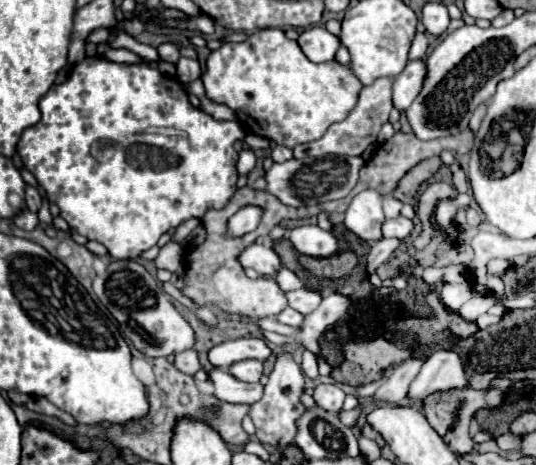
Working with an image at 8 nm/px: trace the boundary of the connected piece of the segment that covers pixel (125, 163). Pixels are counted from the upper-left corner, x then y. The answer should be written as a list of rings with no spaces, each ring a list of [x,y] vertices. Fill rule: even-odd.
[[[87,56],[83,62],[77,62],[71,70],[71,76],[57,86],[51,86],[49,92],[39,100],[39,110],[41,110],[41,120],[39,124],[27,128],[17,144],[17,152],[25,164],[25,168],[35,176],[35,180],[43,186],[43,190],[47,192],[49,202],[57,204],[61,210],[61,218],[81,236],[87,236],[89,240],[97,240],[101,244],[107,246],[109,254],[117,260],[127,260],[127,258],[137,258],[143,250],[151,248],[157,244],[159,236],[165,234],[167,230],[179,226],[181,222],[189,220],[189,218],[201,218],[207,210],[215,208],[223,208],[227,204],[227,200],[235,194],[237,190],[237,150],[233,148],[233,144],[237,140],[245,138],[245,132],[241,128],[239,122],[219,122],[215,118],[211,118],[209,114],[205,114],[199,108],[193,108],[187,100],[185,90],[181,88],[179,80],[173,76],[165,76],[161,74],[157,68],[149,68],[147,64],[117,64],[111,62],[103,56]],[[151,126],[167,126],[167,128],[175,128],[181,134],[177,136],[163,136],[163,134],[151,134],[145,128]]]

